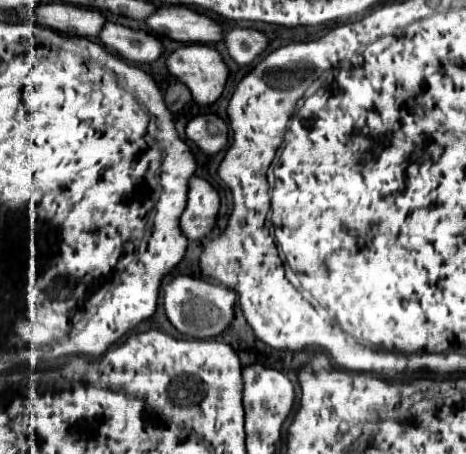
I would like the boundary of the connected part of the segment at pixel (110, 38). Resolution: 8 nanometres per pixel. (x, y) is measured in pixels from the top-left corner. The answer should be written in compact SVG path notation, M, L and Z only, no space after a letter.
M106 22L98 38L102 40L104 46L116 50L126 60L138 64L152 64L164 52L164 44L156 36L144 30L132 30L112 22Z

